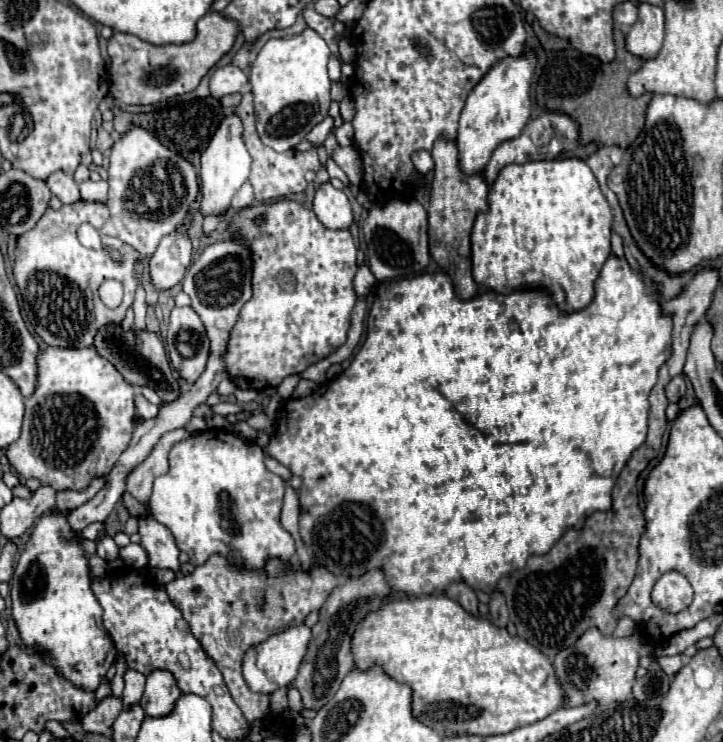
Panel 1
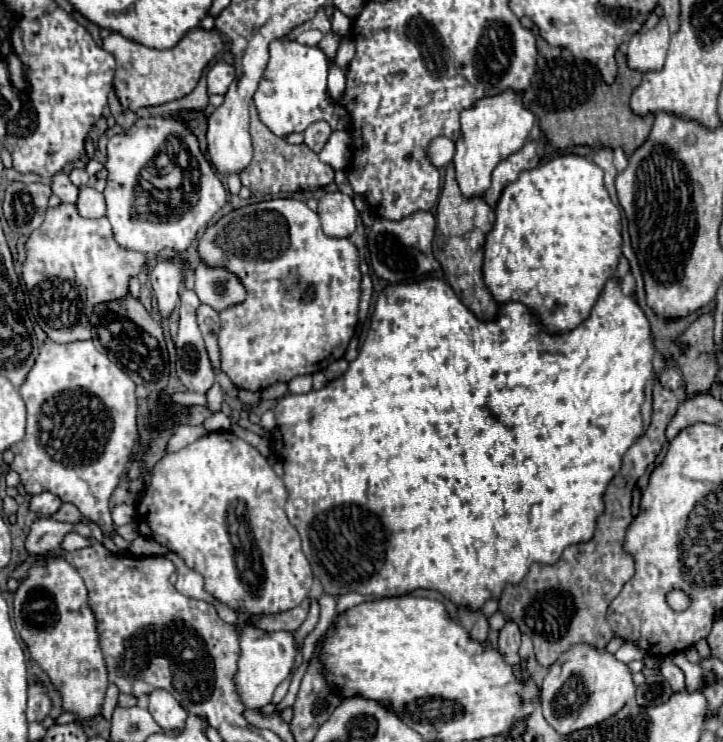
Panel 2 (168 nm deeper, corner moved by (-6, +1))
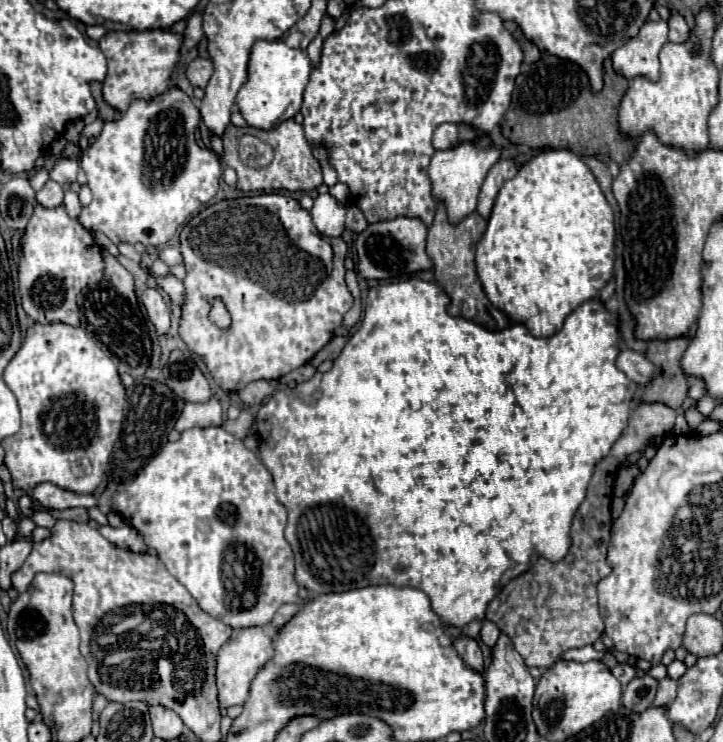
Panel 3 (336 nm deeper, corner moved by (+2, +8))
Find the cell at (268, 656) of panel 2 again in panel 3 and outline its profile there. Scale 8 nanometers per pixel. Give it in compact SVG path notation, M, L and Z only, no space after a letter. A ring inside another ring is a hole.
M249 627L241 631L233 631L231 639L217 653L217 691L219 691L219 707L227 709L231 705L241 705L249 695L249 685L255 673L273 657L271 637L261 627Z

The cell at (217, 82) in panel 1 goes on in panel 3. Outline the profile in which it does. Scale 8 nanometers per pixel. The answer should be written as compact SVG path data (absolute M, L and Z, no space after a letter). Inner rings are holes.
M197 57L187 65L185 73L187 73L187 79L191 81L193 87L205 87L213 75L213 63L209 59Z

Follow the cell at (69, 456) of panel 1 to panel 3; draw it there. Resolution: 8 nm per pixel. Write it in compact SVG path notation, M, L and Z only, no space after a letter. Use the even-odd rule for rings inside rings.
M33 323L3 373L3 381L15 393L21 409L21 429L3 439L5 465L11 471L13 485L27 495L39 483L55 483L75 493L93 493L103 479L109 455L121 433L125 387L121 385L117 365L87 337L81 327L69 327L65 323Z

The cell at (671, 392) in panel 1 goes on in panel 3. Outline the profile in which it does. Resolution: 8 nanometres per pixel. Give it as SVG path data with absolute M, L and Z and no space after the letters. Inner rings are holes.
M621 349L617 355L617 369L621 369L637 385L647 385L655 373L655 365L643 355L631 349Z

